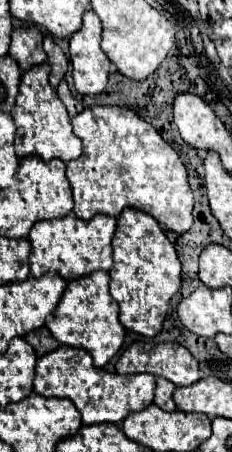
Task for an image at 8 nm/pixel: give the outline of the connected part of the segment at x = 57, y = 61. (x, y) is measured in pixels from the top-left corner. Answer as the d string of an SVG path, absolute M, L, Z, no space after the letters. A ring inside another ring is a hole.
M45 36L45 40L43 40L43 50L45 50L47 62L49 62L49 66L51 66L51 76L49 76L49 80L51 80L51 86L55 88L55 86L61 82L61 78L65 76L65 72L67 72L67 68L69 68L69 60L67 60L67 56L63 54L63 50L55 44L55 40L53 40L51 36Z

